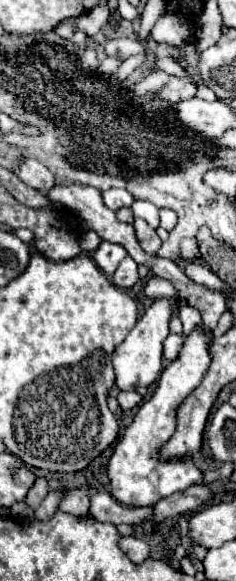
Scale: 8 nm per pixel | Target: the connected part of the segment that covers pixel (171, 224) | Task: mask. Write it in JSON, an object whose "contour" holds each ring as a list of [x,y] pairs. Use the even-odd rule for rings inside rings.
{"contour":[[[160,209],[160,227],[164,227],[166,231],[172,231],[176,227],[176,213],[170,209]]]}

